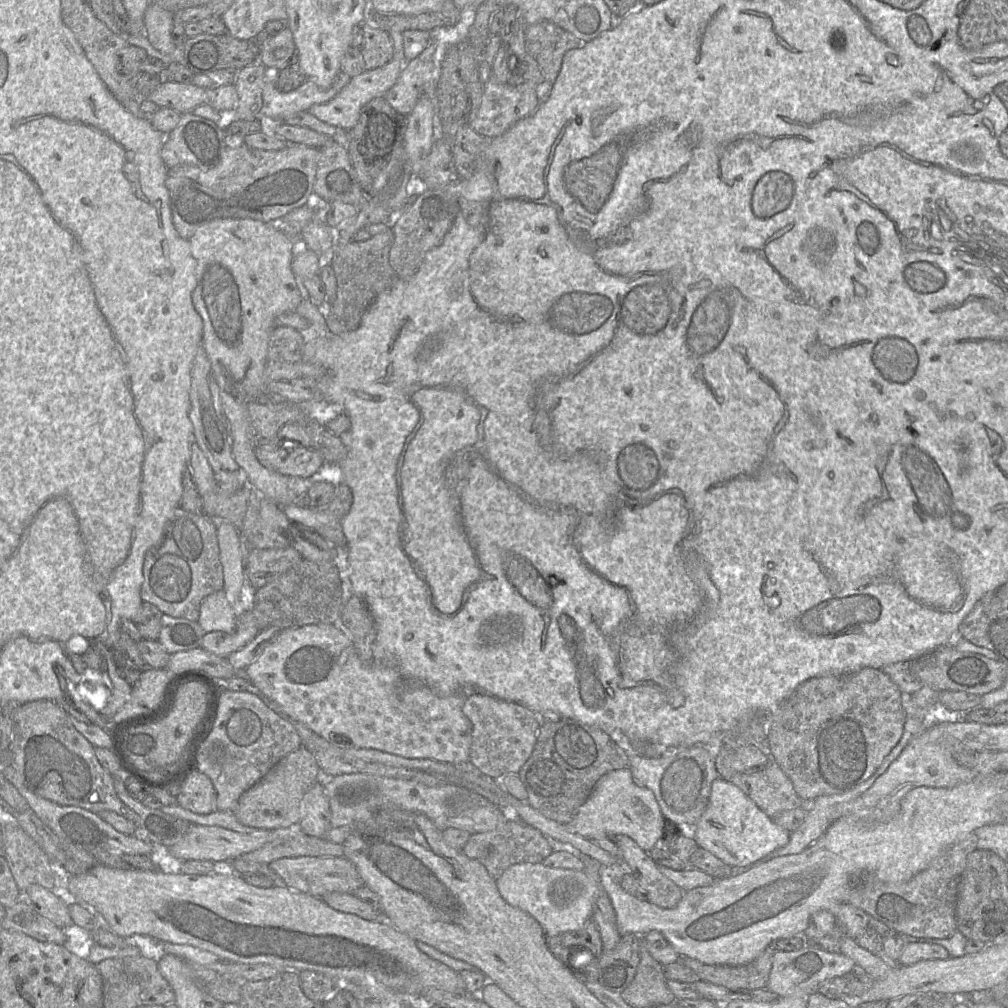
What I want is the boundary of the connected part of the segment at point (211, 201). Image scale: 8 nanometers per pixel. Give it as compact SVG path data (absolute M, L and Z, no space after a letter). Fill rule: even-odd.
M238 144L236 146L227 147L220 163L210 169L210 170L202 170L196 166L192 165L181 165L168 169L167 178L165 181L165 185L169 191L170 195L170 207L172 212L172 220L175 229L178 234L184 238L189 240L195 232L205 224L215 220L215 219L254 219L259 220L264 223L275 223L277 224L278 220L284 217L287 213L292 211L295 208L301 207L305 205L308 197L314 192L313 187L316 179L316 171L317 171L317 162L319 159L319 149L315 147L308 147L304 145L297 144L289 144L284 149L278 151L265 151L261 149L253 149L248 147L247 145Z

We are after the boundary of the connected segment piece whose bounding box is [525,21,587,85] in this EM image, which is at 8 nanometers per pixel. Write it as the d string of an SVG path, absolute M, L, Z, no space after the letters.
M549 21L525 27L525 47L538 63L544 80L553 85L561 69L564 54L581 47L583 42Z

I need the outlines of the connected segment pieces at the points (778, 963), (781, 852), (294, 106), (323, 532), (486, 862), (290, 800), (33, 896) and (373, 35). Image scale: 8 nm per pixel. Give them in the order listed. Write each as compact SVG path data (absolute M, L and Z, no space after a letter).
M805 946L794 951L774 951L772 968L766 988L779 997L808 997L817 992L819 985L831 978L850 973L855 962L841 952L826 952L812 946Z
M878 777L868 778L851 790L820 796L806 804L804 820L800 827L790 833L789 842L768 856L748 867L732 867L731 876L739 875L772 858L798 854L813 844L838 818L848 814L850 802L866 792Z
M266 70L263 78L262 108L260 117L268 124L282 123L289 116L308 111L316 104L324 104L333 99L350 81L351 77L340 72L332 86L321 89L310 80L306 80L297 89L283 93L276 88L276 72Z
M348 485L336 486L335 496L323 511L299 505L280 506L291 523L300 529L317 532L326 541L339 548L346 548L347 540L342 521L351 509L353 494Z
M508 820L492 831L470 835L461 850L467 857L481 863L494 880L512 865L542 863L553 852L547 837L540 830L521 820Z
M305 747L284 756L254 786L245 791L238 799L234 815L242 824L258 829L286 828L302 819L302 799L312 785L320 780L320 768L313 754Z
M32 884L22 892L22 897L39 914L52 921L58 927L64 928L73 923L68 910L68 901L55 895L52 890L38 884Z
M362 23L363 42L360 52L366 70L386 65L393 56L393 42L390 34L384 30Z

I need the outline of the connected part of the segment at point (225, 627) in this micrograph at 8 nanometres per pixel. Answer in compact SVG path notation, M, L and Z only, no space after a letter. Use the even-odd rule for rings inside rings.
M223 589L202 600L198 623L206 633L212 631L231 633L235 630L236 615Z

